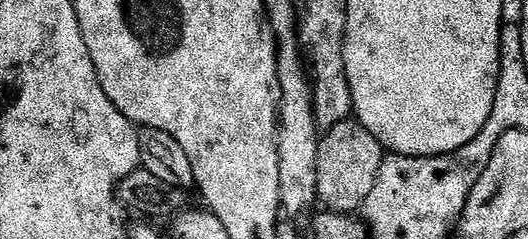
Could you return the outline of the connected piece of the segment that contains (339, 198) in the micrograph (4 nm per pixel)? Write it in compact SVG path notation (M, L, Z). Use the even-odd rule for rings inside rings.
M357 119L342 121L326 130L320 136L317 151L318 204L332 213L358 214L369 199L369 191L373 191L373 183L377 183L377 171L381 171L384 156L383 145Z

